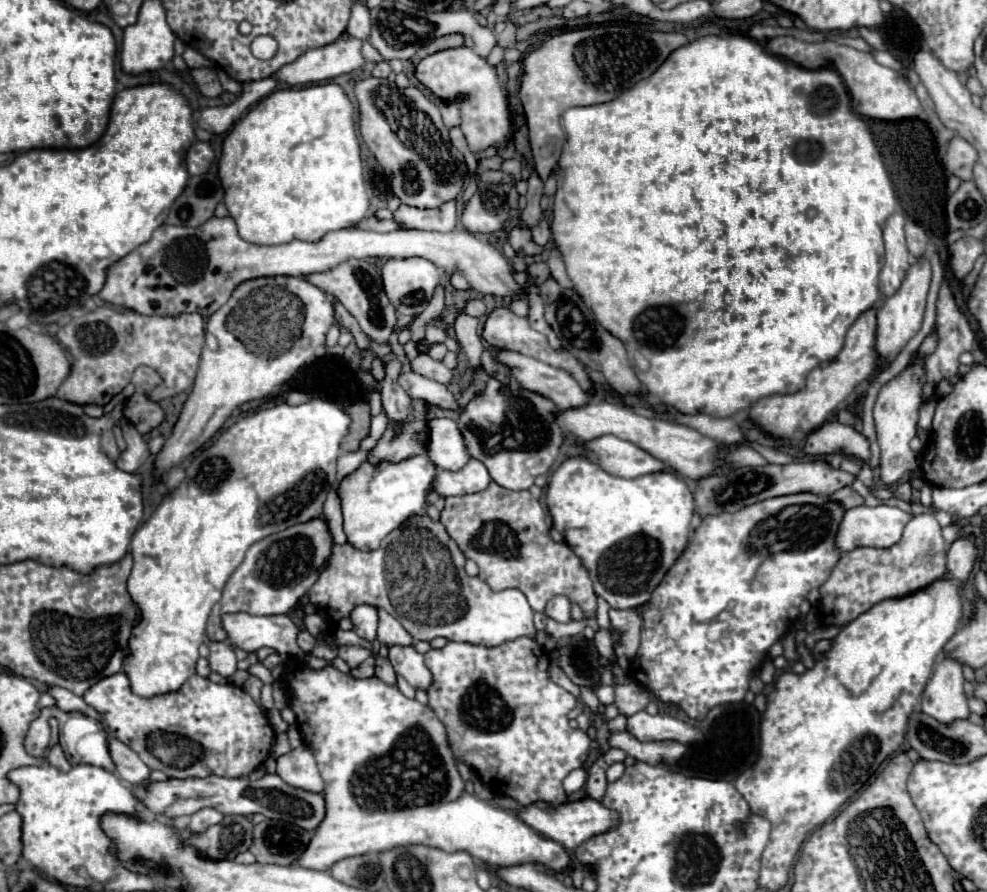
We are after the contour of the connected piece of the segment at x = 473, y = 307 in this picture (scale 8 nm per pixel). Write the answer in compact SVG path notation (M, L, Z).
M468 300L468 302L466 302L466 312L468 312L470 316L480 318L480 316L486 316L486 314L488 314L488 308L486 308L486 304L484 304L482 300Z

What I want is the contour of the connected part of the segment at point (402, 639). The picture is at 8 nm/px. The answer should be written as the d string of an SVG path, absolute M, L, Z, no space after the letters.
M380 612L380 624L378 624L378 642L384 646L412 646L414 640L412 636L406 632L406 628L402 628L402 624L390 616L388 612Z

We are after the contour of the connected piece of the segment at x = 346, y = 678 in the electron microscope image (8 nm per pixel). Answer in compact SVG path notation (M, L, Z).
M296 666L288 670L284 682L288 684L292 696L290 706L296 712L304 742L312 750L326 782L326 820L316 828L306 852L294 864L324 872L348 856L378 854L406 844L426 844L446 852L464 850L476 860L496 868L542 864L554 872L564 872L578 866L562 844L526 826L512 810L492 806L486 800L464 792L464 782L456 770L456 758L446 740L446 728L442 728L442 722L428 706L408 700L396 686L388 686L378 678L356 680L334 666L322 670Z

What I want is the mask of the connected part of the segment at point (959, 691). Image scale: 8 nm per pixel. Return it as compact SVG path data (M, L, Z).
M946 654L938 658L934 674L922 694L922 712L946 724L956 718L968 718L970 710L964 696L962 664L958 660Z

